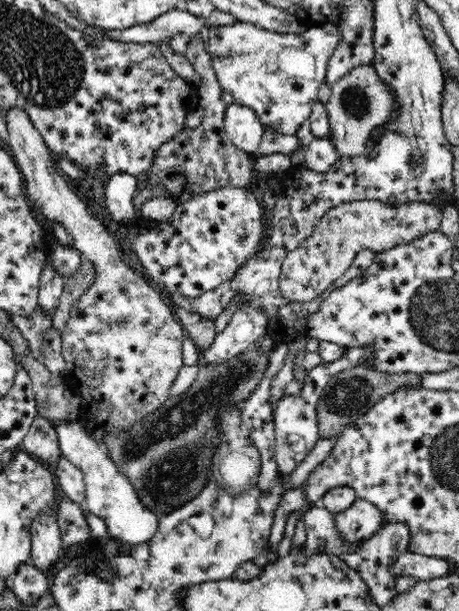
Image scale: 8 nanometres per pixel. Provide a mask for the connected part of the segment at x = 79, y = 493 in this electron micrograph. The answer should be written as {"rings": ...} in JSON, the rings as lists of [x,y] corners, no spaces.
{"rings":[[[58,456],[54,464],[54,474],[58,478],[58,486],[66,498],[70,498],[76,506],[84,506],[86,502],[86,482],[84,474],[78,466],[74,466],[66,456]]]}

